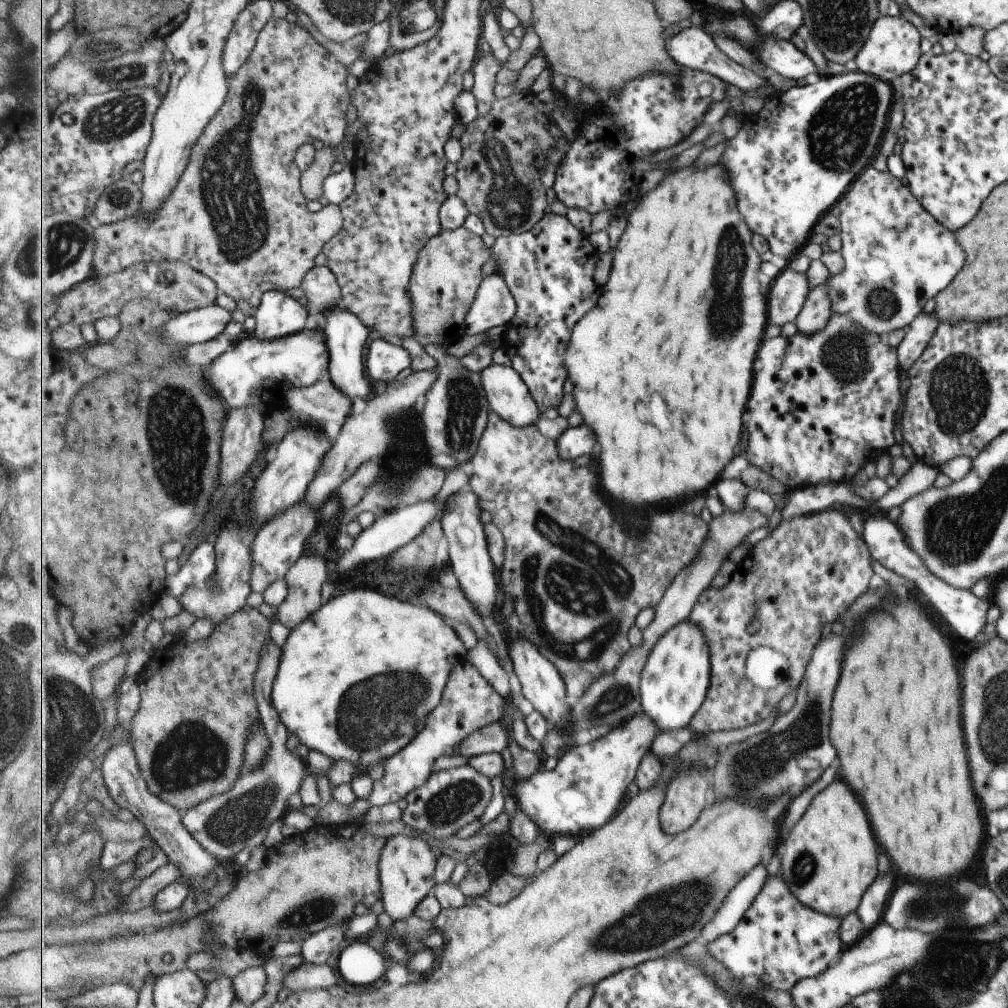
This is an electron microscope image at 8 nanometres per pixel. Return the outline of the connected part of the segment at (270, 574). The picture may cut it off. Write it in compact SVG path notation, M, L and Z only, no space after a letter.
M305 502L291 506L285 512L271 517L259 530L254 540L252 562L252 590L263 594L274 582L285 580L291 567L307 552L307 542L319 526L315 507Z

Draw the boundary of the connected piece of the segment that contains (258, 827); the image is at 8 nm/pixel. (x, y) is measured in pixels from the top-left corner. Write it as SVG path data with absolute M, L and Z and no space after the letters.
M275 642L268 645L262 653L262 662L258 666L254 682L255 696L262 716L261 722L266 735L270 738L270 745L262 765L256 769L249 769L240 776L229 792L211 797L183 815L183 824L192 837L220 862L233 860L237 852L241 852L244 848L251 849L264 845L270 834L270 828L281 822L289 810L287 805L289 798L301 790L307 778L309 766L295 751L289 750L287 746L289 729L283 722L272 697L281 654L282 648Z

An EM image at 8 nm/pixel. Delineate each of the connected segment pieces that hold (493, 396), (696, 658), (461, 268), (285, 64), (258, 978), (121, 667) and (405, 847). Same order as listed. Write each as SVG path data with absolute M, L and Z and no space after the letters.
M493 363L480 375L491 410L507 422L516 427L526 427L535 424L541 417L534 395L512 364Z
M691 619L674 626L659 640L643 669L642 708L663 731L688 728L705 702L711 686L712 658L708 638L699 623Z
M464 226L455 230L442 229L442 232L434 236L433 240L422 250L410 280L410 293L414 303L413 338L423 347L436 344L447 346L458 336L465 334L467 314L478 296L478 290L484 278L483 264L489 258L492 258L492 249L486 245L482 237L467 230Z
M276 18L265 25L257 44L249 57L249 60L239 71L229 78L229 93L225 104L218 110L218 113L211 119L205 132L195 143L190 164L186 166L182 180L173 189L173 192L166 198L166 203L152 216L138 213L130 219L120 220L114 223L97 224L94 235L94 274L99 277L109 277L112 274L120 273L130 266L139 263L163 263L164 261L184 262L190 264L201 274L207 275L215 281L218 292L231 295L236 301L245 300L255 303L260 296L263 284L273 284L275 288L291 290L302 286L306 280L307 273L315 268L315 258L321 254L326 244L337 236L344 227L345 214L342 207L335 203L329 204L319 212L313 213L307 210L306 195L302 191L302 170L297 166L296 154L303 144L311 143L313 140L320 140L327 145L337 146L342 144L346 132L347 110L352 103L349 86L347 86L347 67L339 62L339 59L325 46L317 42L303 26L287 22L284 18Z
M261 965L243 970L235 978L231 978L231 981L233 982L233 988L235 988L236 998L251 1006L259 998L263 998L269 978L265 974L265 968Z
M112 658L103 663L94 673L94 693L105 702L109 697L116 694L119 685L125 677L127 658Z
M396 834L386 838L386 845L380 858L380 877L384 894L381 901L383 910L387 911L394 921L413 915L424 898L433 892L437 884L435 882L437 859L431 846L418 835Z

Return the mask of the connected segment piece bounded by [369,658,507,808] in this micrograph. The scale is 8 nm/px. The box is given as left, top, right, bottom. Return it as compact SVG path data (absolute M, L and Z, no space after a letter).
M459 658L451 674L442 704L435 709L428 718L426 728L423 729L409 746L399 751L394 757L383 762L384 773L380 779L375 780L374 789L369 798L371 808L393 805L397 800L405 798L416 788L423 786L433 774L433 764L439 756L455 755L458 746L466 740L470 734L483 729L486 726L500 722L504 713L507 700L504 696L481 674L480 670L466 658Z

